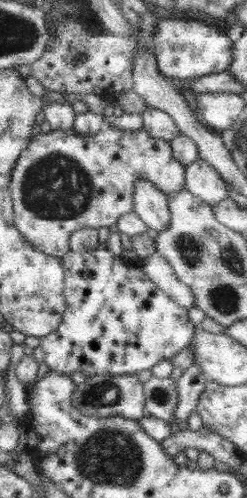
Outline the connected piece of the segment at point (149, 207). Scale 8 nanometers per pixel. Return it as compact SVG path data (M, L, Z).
M139 181L135 193L135 214L149 227L151 234L167 232L172 225L170 201L156 186Z

